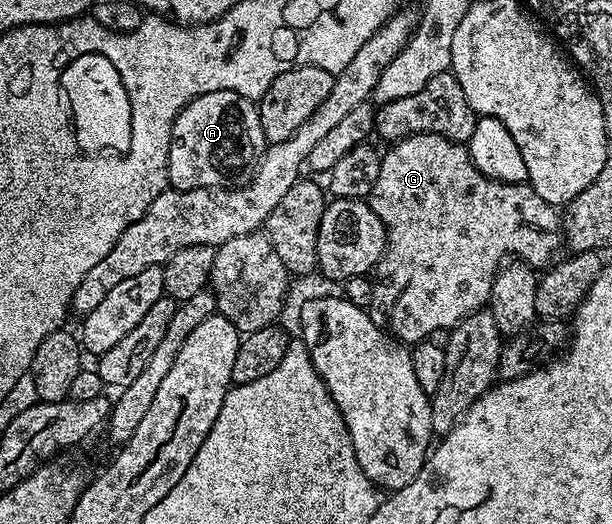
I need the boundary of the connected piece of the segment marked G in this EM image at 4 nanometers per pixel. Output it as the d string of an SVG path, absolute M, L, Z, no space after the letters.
M434 134L410 135L401 138L395 144L389 145L388 151L383 151L380 159L381 167L378 171L378 178L374 180L373 190L366 197L368 207L382 220L382 224L388 230L388 246L384 249L384 255L380 258L380 264L374 271L374 300L370 307L370 313L374 324L378 324L387 330L393 338L405 343L415 344L431 339L439 330L448 332L453 327L459 325L464 318L470 317L476 311L483 311L489 305L492 296L492 285L496 280L496 275L502 269L503 260L507 254L517 254L521 263L532 268L544 268L553 261L552 253L560 246L564 234L560 231L560 213L557 207L552 206L530 184L523 182L499 182L493 178L478 172L478 168L472 162L468 154L467 145L452 142L448 138Z

